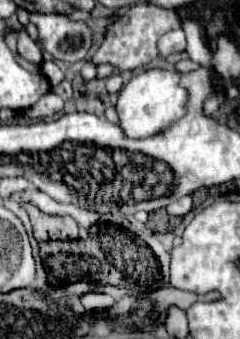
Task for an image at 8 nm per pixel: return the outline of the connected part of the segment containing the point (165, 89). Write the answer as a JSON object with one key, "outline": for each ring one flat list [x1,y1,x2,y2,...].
{"outline":[[149,69,131,77,131,81,119,91,117,113,119,125,131,139,151,137,159,131,173,127,187,113,187,89,181,85,183,73,177,69]]}

